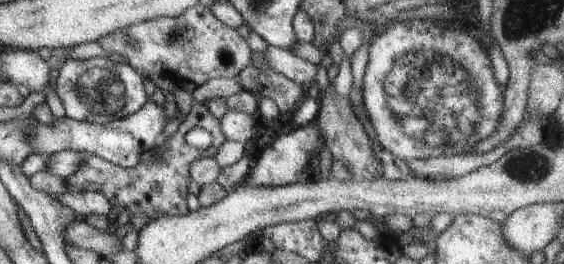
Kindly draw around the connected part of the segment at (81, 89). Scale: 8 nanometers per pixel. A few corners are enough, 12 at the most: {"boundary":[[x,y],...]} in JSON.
{"boundary":[[106,56],[67,59],[66,117],[107,124],[148,101],[144,77]]}

